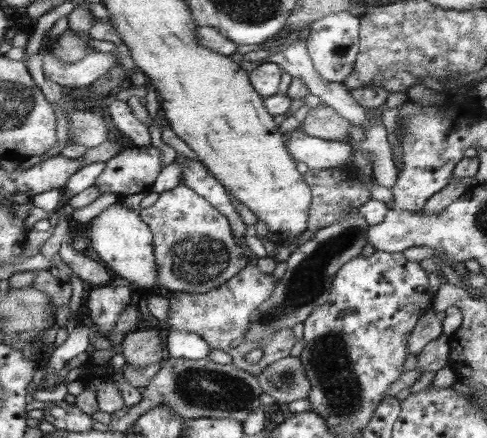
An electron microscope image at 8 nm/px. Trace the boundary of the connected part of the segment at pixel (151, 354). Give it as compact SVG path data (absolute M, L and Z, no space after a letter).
M138 328L126 335L125 359L132 369L154 365L163 359L164 345L156 331Z

